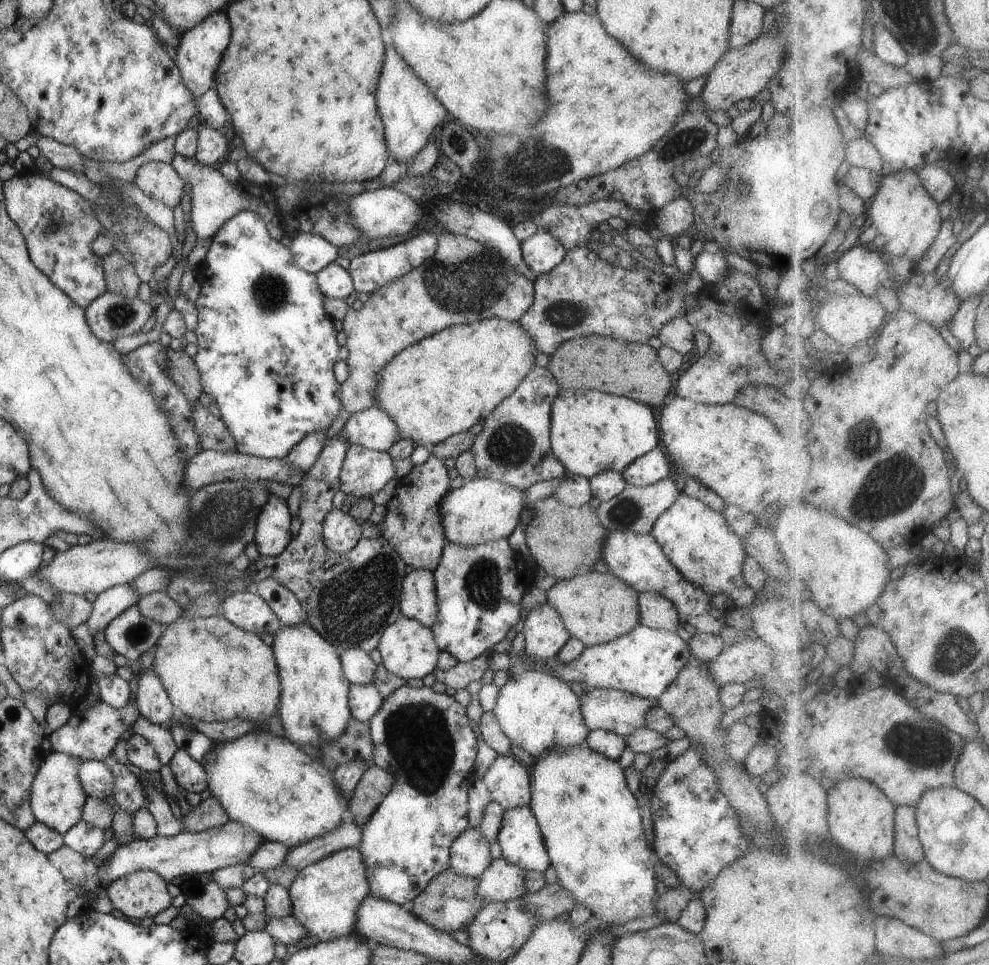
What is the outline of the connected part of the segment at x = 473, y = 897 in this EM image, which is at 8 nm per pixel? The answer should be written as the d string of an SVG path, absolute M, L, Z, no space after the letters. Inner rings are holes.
M452 867L439 872L426 888L413 900L413 913L424 922L441 931L467 929L480 909L488 903L477 893L479 877L465 877L456 874Z

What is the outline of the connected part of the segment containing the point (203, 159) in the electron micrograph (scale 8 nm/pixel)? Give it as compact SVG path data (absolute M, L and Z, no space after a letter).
M214 127L200 129L197 151L194 156L203 165L211 167L220 164L228 154L228 140L224 133Z

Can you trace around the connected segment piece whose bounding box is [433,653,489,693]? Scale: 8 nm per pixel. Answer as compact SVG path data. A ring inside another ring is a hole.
M484 653L468 662L458 661L455 666L448 668L448 670L441 670L436 667L433 673L436 680L446 684L448 691L453 693L458 689L466 689L468 684L474 680L481 680L484 672L489 668L487 657L488 654Z

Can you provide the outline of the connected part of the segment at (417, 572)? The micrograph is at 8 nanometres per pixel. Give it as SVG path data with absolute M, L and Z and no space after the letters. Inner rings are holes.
M410 569L403 578L401 587L398 603L401 614L431 627L437 621L437 604L433 572L426 569Z

